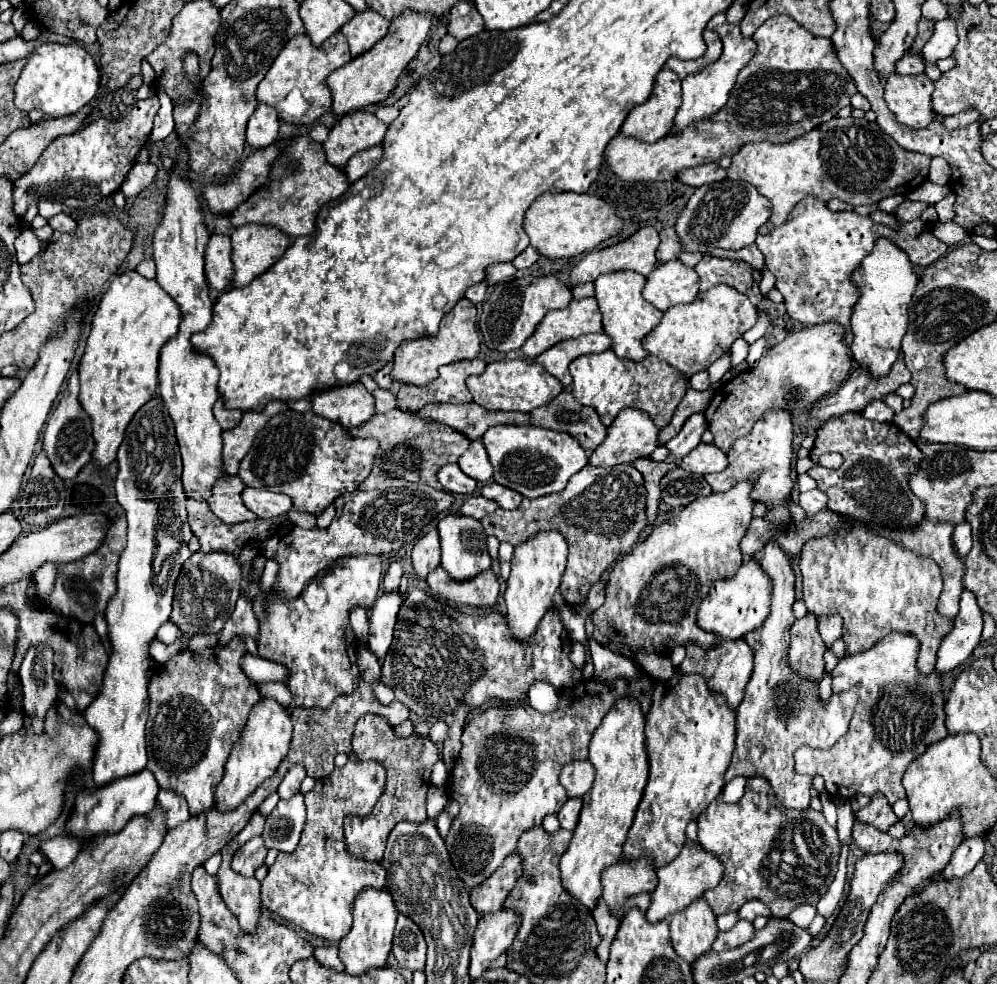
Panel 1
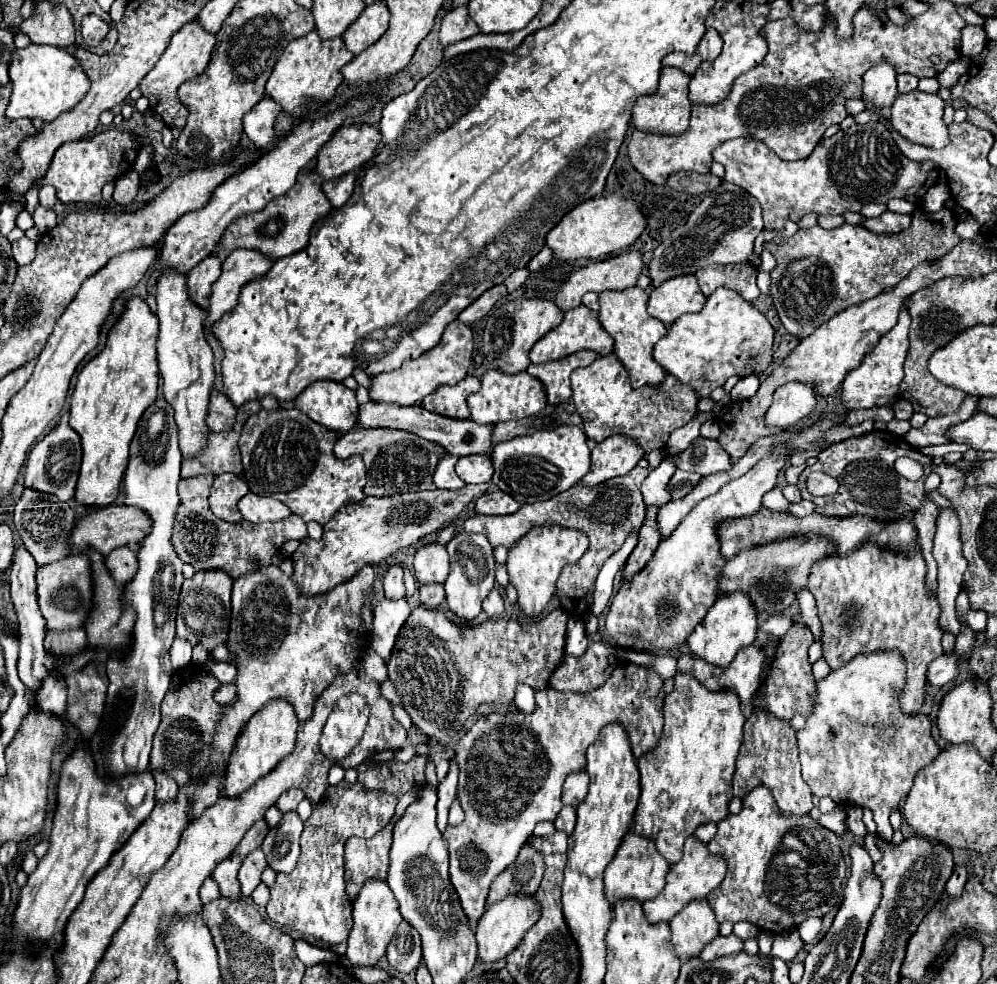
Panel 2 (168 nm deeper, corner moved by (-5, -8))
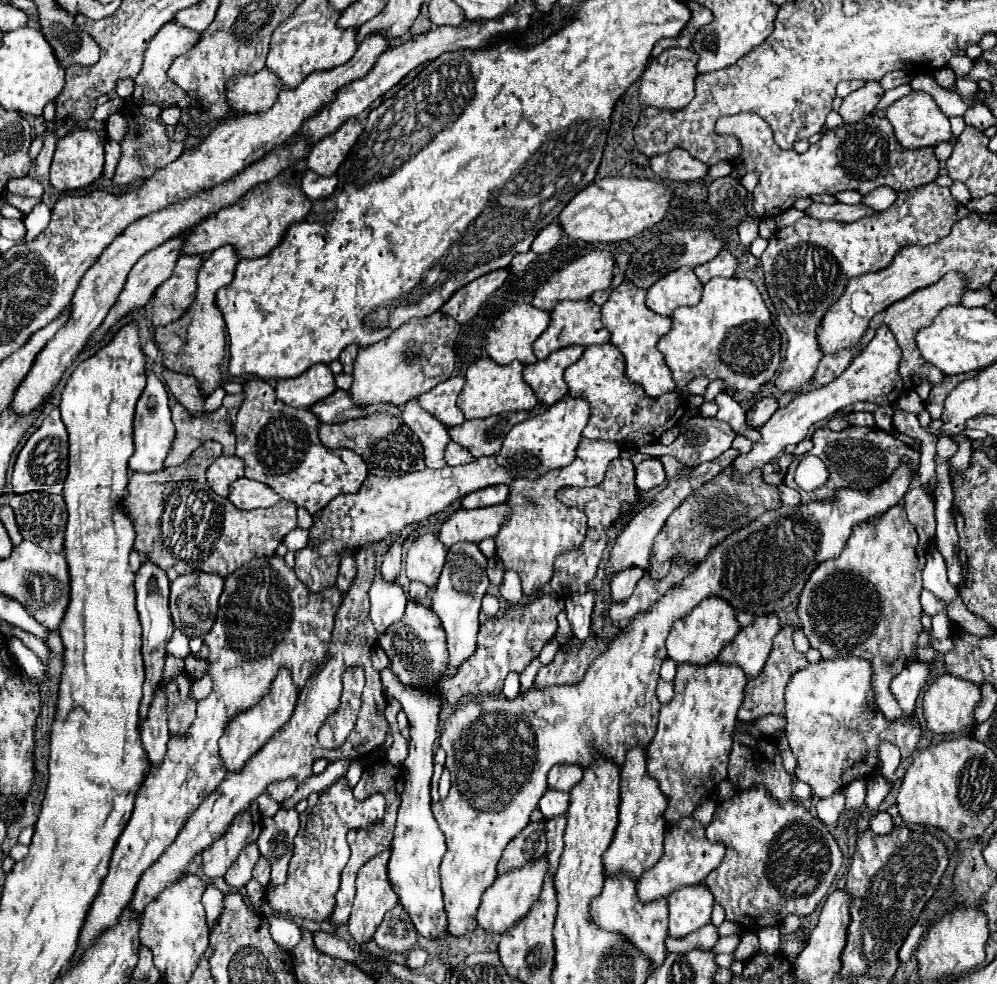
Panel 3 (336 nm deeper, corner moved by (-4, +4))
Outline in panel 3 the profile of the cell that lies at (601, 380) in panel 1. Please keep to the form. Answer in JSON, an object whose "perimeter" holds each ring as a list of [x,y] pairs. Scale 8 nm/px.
{"perimeter":[[[612,344],[588,346],[578,362],[566,368],[564,380],[572,398],[582,398],[590,404],[590,420],[582,432],[584,438],[602,438],[618,442],[622,450],[636,450],[644,444],[658,442],[662,432],[670,430],[686,412],[684,398],[678,392],[668,392],[658,398],[648,394],[626,378],[624,356]]]}

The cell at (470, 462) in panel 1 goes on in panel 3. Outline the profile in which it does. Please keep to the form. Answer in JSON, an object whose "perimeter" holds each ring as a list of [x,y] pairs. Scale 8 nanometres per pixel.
{"perimeter":[[[456,442],[448,444],[448,448],[446,448],[446,462],[450,466],[464,466],[464,464],[470,464],[472,460],[474,460],[474,456],[466,448],[460,448]]]}

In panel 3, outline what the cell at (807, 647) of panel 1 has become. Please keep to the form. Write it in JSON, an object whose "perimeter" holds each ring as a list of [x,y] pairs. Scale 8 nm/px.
{"perimeter":[[[784,624],[780,628],[780,632],[776,634],[774,638],[774,648],[760,672],[758,678],[754,680],[748,680],[746,684],[746,690],[744,690],[744,702],[738,710],[738,718],[744,720],[744,722],[750,722],[750,720],[756,720],[764,714],[784,714],[784,692],[786,692],[786,686],[788,686],[788,680],[792,678],[792,674],[796,674],[798,670],[806,668],[808,666],[808,660],[804,654],[800,654],[796,648],[794,648],[794,632],[798,630],[798,626],[794,624]]]}

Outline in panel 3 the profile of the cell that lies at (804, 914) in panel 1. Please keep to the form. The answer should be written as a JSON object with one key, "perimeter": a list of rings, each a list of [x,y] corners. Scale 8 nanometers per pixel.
{"perimeter":[[[744,932],[742,934],[742,942],[740,942],[740,946],[736,948],[736,952],[734,952],[734,956],[736,956],[736,960],[746,960],[748,956],[752,956],[754,952],[758,952],[758,934],[756,932]]]}

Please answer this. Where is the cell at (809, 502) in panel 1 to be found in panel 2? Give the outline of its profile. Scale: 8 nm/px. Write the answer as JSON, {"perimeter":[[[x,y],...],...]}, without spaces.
{"perimeter":[[[801,500],[797,504],[789,504],[789,512],[793,516],[809,516],[809,514],[813,514],[813,502]]]}

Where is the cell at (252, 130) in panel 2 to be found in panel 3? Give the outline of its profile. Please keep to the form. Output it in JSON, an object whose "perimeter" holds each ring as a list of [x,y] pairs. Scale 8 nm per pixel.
{"perimeter":[[[260,70],[254,76],[236,76],[228,80],[228,100],[234,110],[248,114],[264,114],[278,98],[282,82],[270,70]]]}

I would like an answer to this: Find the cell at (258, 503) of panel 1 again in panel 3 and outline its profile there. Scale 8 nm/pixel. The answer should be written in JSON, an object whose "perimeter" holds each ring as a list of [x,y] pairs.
{"perimeter":[[[238,478],[236,482],[230,484],[228,500],[240,510],[256,510],[256,508],[274,506],[282,498],[276,496],[276,492],[272,492],[272,488],[268,488],[256,480]]]}

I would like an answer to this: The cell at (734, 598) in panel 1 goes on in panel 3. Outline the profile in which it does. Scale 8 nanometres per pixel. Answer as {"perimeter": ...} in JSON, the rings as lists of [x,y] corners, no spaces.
{"perimeter":[[[710,596],[708,600],[702,600],[688,616],[684,616],[672,624],[672,630],[666,640],[668,658],[672,658],[678,664],[692,662],[692,664],[706,666],[718,658],[720,650],[728,642],[732,642],[736,632],[740,632],[740,622],[736,618],[736,610],[726,600],[720,600],[720,596]]]}

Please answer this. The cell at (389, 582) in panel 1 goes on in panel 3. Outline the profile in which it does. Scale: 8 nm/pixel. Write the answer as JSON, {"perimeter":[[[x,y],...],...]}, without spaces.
{"perimeter":[[[391,545],[386,556],[383,558],[382,566],[380,566],[380,574],[384,576],[384,580],[394,582],[398,572],[402,567],[402,546]]]}

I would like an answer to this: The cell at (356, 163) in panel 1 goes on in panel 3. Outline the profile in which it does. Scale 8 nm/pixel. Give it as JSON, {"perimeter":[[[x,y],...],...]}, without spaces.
{"perimeter":[[[306,170],[304,172],[304,178],[302,178],[302,190],[304,194],[310,198],[310,200],[316,200],[316,198],[328,198],[334,190],[336,190],[336,176],[330,176],[330,178],[322,178],[318,174],[314,174],[312,170]]]}

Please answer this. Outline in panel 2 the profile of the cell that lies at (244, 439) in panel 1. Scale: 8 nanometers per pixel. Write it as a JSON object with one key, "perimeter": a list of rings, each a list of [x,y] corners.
{"perimeter":[[[251,400],[245,402],[241,408],[237,408],[237,420],[233,424],[231,430],[227,432],[209,432],[207,444],[205,448],[191,458],[183,458],[181,462],[181,476],[183,478],[191,478],[191,476],[199,476],[199,474],[223,474],[223,472],[233,472],[237,476],[243,474],[243,466],[241,466],[241,454],[239,454],[239,432],[241,426],[245,424],[245,420],[253,414],[259,412],[261,404]]]}

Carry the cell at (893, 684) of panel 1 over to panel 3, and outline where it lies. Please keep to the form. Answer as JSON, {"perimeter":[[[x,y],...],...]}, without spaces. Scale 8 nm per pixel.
{"perimeter":[[[832,658],[810,664],[796,672],[786,690],[786,738],[790,750],[796,756],[796,778],[812,786],[812,794],[828,798],[834,792],[846,788],[854,778],[868,778],[880,764],[880,742],[890,742],[900,748],[902,760],[910,758],[922,736],[922,728],[908,720],[888,720],[878,708],[872,692],[872,664],[864,658]]]}

